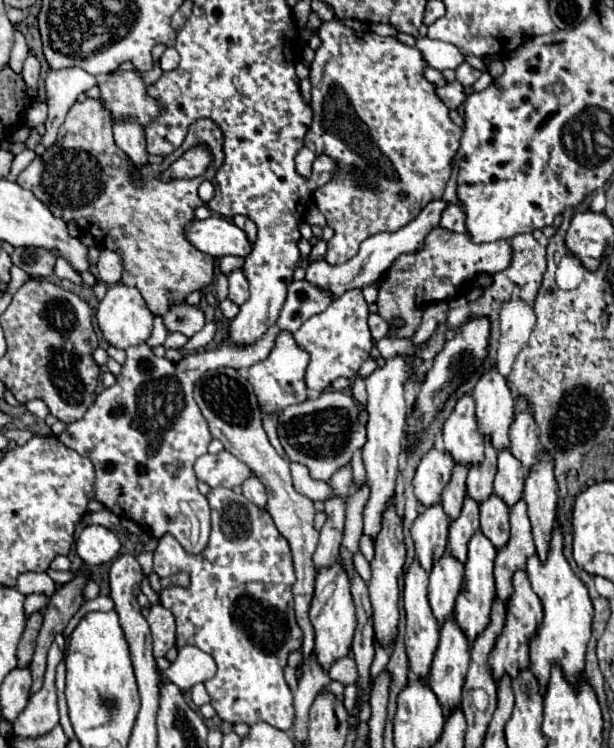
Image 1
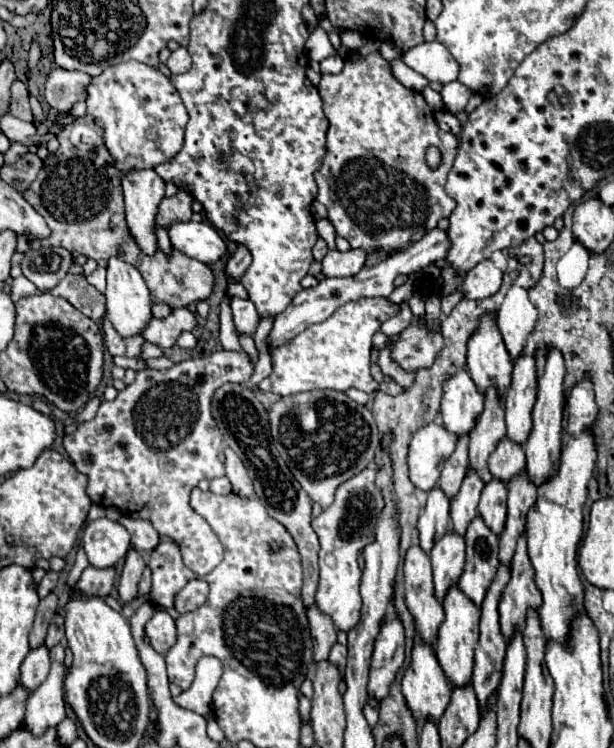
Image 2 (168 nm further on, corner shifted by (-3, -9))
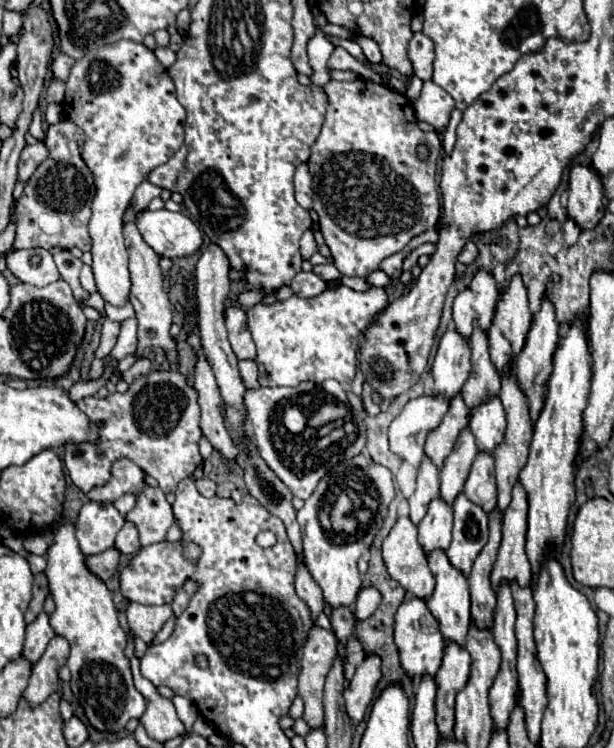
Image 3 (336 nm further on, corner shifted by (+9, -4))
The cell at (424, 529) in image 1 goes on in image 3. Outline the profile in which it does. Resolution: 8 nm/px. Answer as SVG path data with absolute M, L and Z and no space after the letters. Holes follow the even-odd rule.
M424 456L424 460L420 462L420 468L418 468L416 490L408 498L408 502L410 502L410 520L414 524L420 524L420 520L424 518L424 514L428 510L430 500L438 496L438 488L440 488L440 472L438 472L436 464L432 464L432 460L428 456Z

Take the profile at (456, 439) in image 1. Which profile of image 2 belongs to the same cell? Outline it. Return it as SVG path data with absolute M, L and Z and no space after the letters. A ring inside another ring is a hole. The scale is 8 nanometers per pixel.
M466 369L458 371L444 383L444 399L440 413L444 417L444 427L456 437L468 435L468 429L476 425L476 417L480 417L482 407L484 395L478 393Z

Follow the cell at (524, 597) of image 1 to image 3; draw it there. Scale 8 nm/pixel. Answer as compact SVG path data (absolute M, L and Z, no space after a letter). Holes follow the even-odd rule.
M516 482L512 490L512 502L504 510L502 544L490 576L494 588L498 588L500 580L516 580L520 586L530 586L532 568L526 556L526 530L528 530L528 494L524 492L524 486Z

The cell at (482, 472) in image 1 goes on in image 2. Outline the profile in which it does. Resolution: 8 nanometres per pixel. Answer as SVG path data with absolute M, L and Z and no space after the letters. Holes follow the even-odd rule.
M488 389L484 397L484 411L478 417L476 427L470 431L470 467L480 469L480 479L488 483L492 481L492 473L488 473L488 457L506 437L506 423L504 407L494 389Z

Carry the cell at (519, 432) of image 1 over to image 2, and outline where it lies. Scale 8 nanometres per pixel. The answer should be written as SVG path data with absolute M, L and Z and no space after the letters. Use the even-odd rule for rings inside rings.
M520 355L514 361L512 385L506 393L506 427L508 439L524 445L532 433L532 405L536 403L536 365L534 357Z

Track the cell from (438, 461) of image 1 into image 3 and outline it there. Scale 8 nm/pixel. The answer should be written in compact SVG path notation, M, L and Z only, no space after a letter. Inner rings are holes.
M442 394L412 398L390 426L392 452L418 468L420 460L424 458L426 436L440 424L446 410L448 400Z

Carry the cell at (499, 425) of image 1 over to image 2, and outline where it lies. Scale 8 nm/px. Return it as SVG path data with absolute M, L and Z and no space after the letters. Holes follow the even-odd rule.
M494 315L482 317L480 327L468 341L466 367L480 393L484 393L488 385L496 385L496 389L500 389L500 397L504 397L504 389L508 389L508 381L512 381L512 361L496 327Z

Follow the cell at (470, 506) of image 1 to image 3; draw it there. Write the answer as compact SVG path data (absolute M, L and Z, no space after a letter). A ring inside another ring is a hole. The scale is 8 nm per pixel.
M464 428L440 470L440 496L448 504L452 504L454 498L462 492L476 454L478 454L478 446L474 442L474 436L470 428Z

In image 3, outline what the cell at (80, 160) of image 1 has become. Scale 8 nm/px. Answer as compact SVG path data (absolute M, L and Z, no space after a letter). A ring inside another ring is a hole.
M62 120L48 128L46 148L50 156L34 176L26 182L24 194L18 200L16 208L16 240L14 248L74 248L78 246L82 252L92 248L92 240L88 234L88 220L92 216L90 204L94 198L94 180L92 172L82 160L82 130L70 120Z

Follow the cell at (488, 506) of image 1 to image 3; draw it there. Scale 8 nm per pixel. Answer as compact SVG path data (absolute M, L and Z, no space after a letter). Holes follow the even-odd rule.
M478 452L472 462L468 480L464 484L464 494L474 504L490 512L496 506L496 480L494 480L494 460L490 452Z

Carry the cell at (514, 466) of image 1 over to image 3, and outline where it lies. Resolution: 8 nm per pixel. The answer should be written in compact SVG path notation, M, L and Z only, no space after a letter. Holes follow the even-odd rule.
M492 396L490 400L472 408L468 426L476 436L478 448L492 452L504 440L506 432L506 412L500 404L500 398Z

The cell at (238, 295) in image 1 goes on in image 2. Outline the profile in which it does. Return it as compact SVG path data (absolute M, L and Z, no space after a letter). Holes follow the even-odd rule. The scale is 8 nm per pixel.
M232 297L232 313L234 313L234 323L236 329L240 333L246 335L254 335L256 327L258 327L258 313L256 307L250 299L240 299L240 297Z

